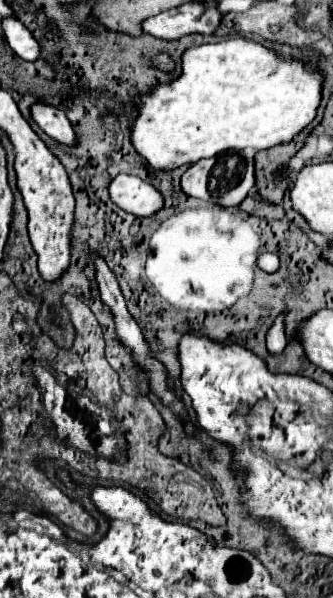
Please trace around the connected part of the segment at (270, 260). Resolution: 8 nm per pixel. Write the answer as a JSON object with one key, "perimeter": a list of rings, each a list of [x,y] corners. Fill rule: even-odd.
{"perimeter":[[[262,253],[260,257],[258,257],[258,267],[260,269],[264,269],[266,273],[274,273],[274,271],[278,271],[278,255],[276,253]]]}

